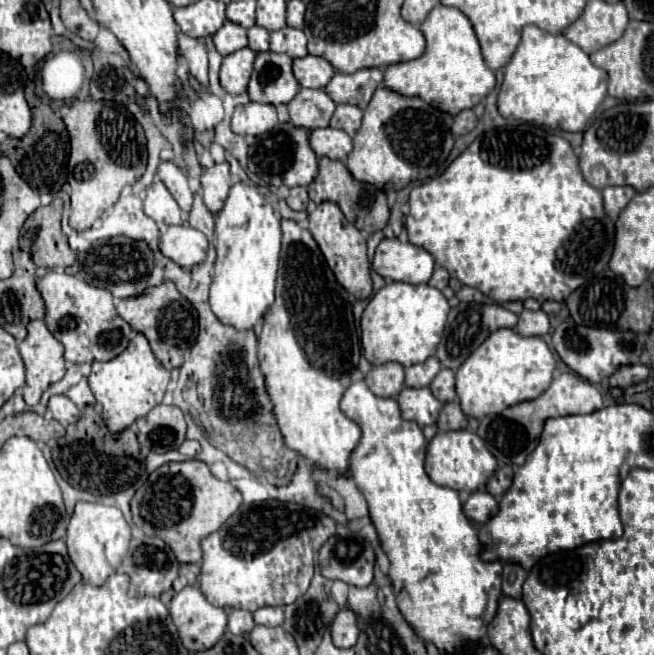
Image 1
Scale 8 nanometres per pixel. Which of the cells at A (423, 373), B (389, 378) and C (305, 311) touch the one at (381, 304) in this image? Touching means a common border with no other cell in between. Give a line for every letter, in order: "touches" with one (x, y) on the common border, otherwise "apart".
A: touches (420, 362)
B: touches (388, 362)
C: touches (360, 345)

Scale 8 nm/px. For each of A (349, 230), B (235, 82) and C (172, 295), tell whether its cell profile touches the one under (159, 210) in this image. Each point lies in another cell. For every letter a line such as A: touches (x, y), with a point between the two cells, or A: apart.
A: apart
B: apart
C: apart

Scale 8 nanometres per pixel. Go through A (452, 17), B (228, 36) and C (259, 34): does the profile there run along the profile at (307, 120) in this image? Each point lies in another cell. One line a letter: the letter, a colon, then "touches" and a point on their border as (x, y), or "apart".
A: apart
B: apart
C: apart

